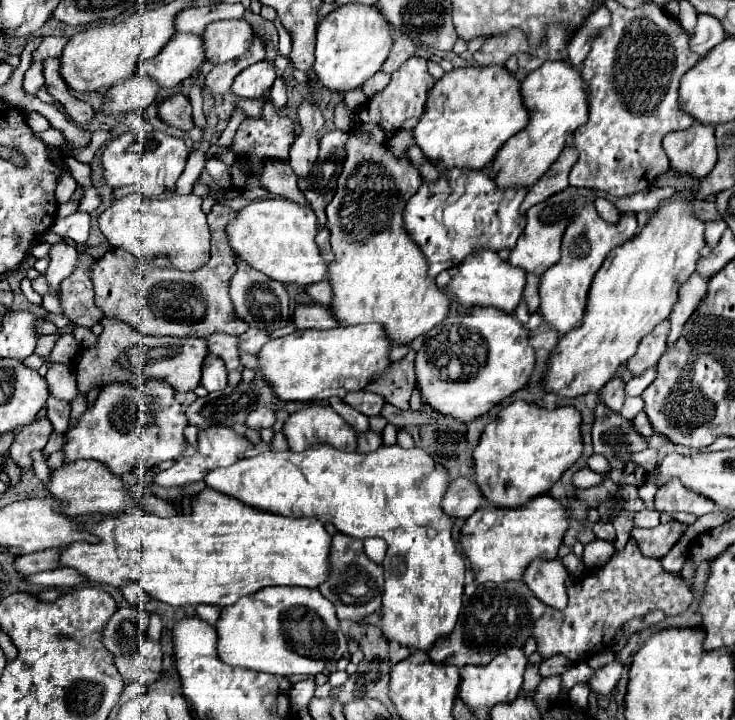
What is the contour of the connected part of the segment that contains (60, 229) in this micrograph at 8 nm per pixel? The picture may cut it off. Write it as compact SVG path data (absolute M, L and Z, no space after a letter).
M75 212L65 218L57 218L53 224L53 232L59 234L61 238L69 238L77 244L85 244L89 236L89 226L91 226L91 214L89 212Z

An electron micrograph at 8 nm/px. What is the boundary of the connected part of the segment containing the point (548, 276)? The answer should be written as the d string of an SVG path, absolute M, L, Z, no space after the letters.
M593 204L585 206L565 230L563 246L561 246L561 260L549 270L545 270L545 274L541 276L539 312L545 318L545 322L549 322L559 334L571 332L583 320L585 306L587 306L587 294L589 294L587 290L591 288L591 280L601 268L603 260L613 248L617 248L619 244L623 244L635 234L637 234L635 214L627 212L619 218L617 224L609 224L595 212Z

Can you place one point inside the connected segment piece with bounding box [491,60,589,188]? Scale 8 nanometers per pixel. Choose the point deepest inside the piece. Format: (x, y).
(554, 94)

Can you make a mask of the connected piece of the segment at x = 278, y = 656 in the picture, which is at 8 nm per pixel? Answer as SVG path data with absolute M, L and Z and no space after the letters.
M263 588L223 608L215 628L219 634L219 658L229 666L257 672L315 676L323 672L325 664L337 662L347 654L347 636L339 626L333 604L319 590L309 588Z

